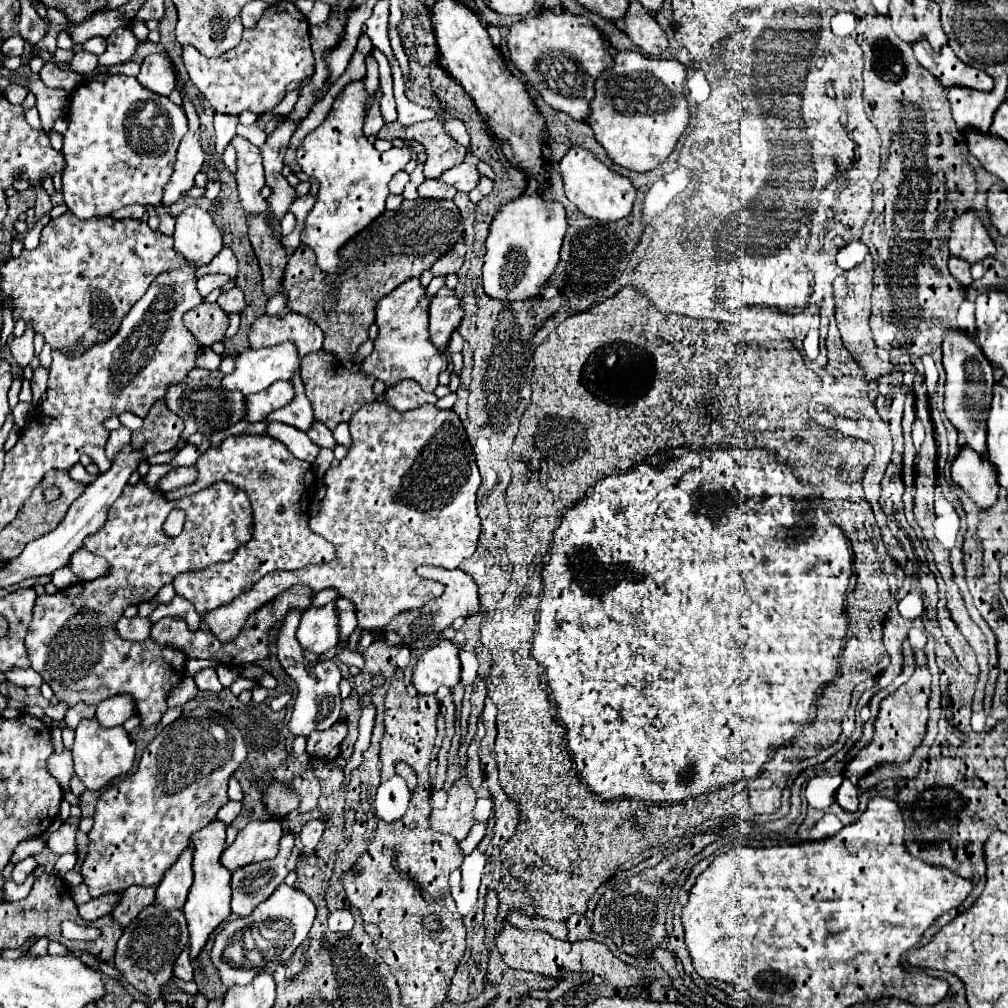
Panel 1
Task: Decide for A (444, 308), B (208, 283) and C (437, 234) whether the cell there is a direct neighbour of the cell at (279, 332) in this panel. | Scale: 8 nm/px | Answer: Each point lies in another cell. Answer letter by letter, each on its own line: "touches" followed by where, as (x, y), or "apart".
A: apart
B: apart
C: touches (312, 321)

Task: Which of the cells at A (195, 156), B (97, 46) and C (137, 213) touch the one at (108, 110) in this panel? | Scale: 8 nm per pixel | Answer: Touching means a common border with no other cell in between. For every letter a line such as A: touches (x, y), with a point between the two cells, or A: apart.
A: touches (176, 151)
B: apart
C: touches (129, 205)

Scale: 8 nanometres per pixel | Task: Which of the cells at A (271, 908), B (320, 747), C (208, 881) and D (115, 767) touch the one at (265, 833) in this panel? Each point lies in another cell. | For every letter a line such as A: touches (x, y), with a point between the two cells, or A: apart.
A: apart
B: apart
C: touches (221, 863)
D: apart

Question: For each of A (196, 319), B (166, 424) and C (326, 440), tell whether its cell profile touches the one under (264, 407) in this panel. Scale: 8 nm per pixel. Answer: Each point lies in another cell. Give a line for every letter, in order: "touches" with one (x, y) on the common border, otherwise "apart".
A: apart
B: apart
C: apart

